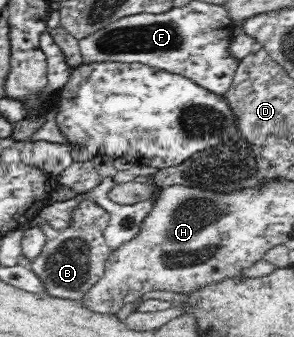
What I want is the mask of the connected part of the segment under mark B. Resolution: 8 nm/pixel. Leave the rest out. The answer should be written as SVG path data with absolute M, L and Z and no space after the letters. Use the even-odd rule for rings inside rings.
M86 198L71 211L72 223L66 229L55 229L44 220L40 228L45 234L46 246L32 263L31 271L42 280L44 294L60 299L79 301L103 277L106 261L111 257L110 247L104 238L109 213L96 202Z

